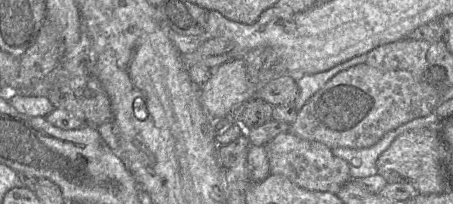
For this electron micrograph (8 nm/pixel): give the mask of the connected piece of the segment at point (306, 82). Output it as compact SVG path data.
M363 54L342 62L327 71L297 76L296 82L299 93L296 98L296 108L299 110L318 90L325 85L325 83L327 83L336 74L353 66L365 63L366 59L367 54Z

